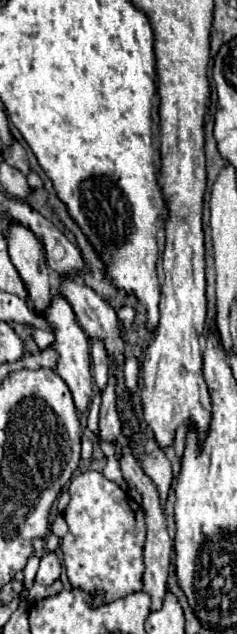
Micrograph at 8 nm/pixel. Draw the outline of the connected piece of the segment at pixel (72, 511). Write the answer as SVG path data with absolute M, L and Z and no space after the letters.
M98 471L74 475L70 481L70 503L64 511L68 533L62 539L66 573L72 587L84 591L104 591L96 603L114 601L142 589L142 549L146 539L146 521L140 505L130 499L116 483Z

